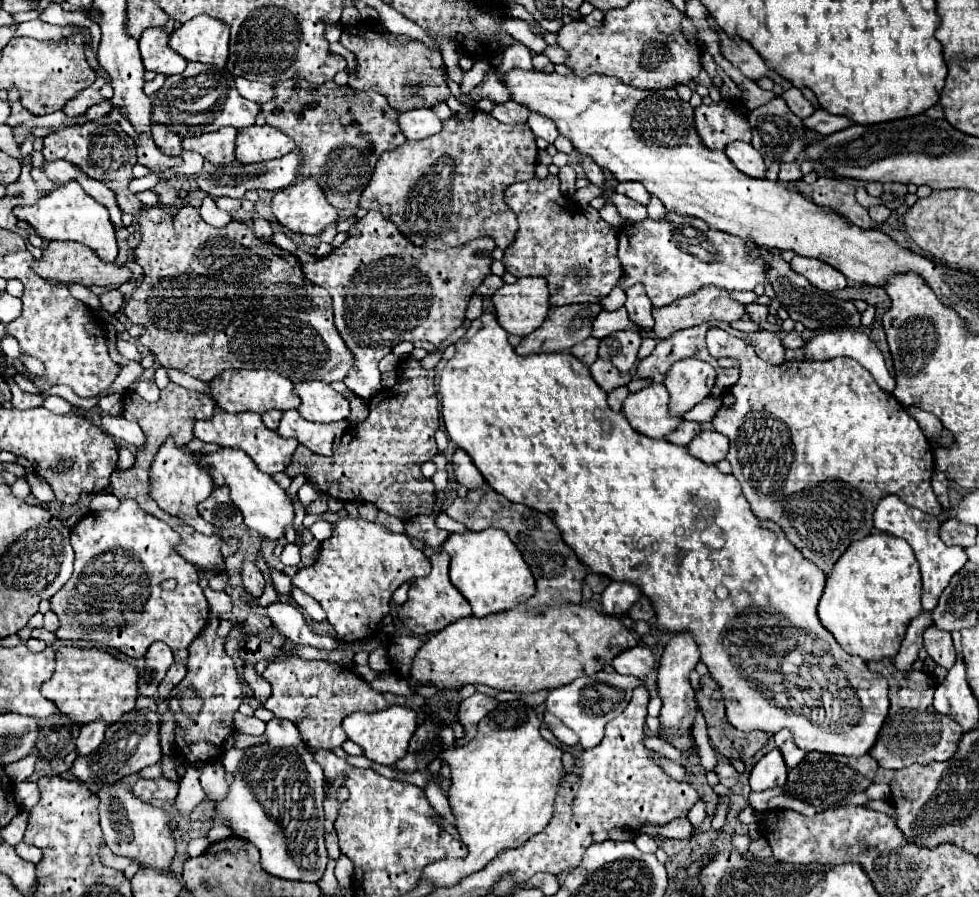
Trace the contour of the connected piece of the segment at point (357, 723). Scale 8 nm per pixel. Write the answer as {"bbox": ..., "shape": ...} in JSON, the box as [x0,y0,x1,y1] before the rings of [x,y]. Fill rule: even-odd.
{"bbox":[343,705,417,767],"shape":[[[395,705],[379,713],[353,713],[343,719],[343,731],[353,743],[357,743],[363,749],[363,757],[391,767],[395,765],[397,759],[405,755],[407,743],[415,733],[415,729],[417,729],[415,711],[409,707],[395,707]]]}

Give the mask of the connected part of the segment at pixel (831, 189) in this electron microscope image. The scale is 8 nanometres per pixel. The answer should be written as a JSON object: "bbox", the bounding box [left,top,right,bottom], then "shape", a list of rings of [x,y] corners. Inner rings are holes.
{"bbox":[797,177,877,229],"shape":[[[819,177],[811,185],[805,181],[797,181],[797,189],[805,193],[807,197],[811,197],[815,205],[831,207],[833,211],[841,213],[845,219],[849,219],[857,227],[863,227],[863,229],[877,227],[873,219],[869,217],[869,211],[855,201],[855,187],[851,185],[849,179]]]}

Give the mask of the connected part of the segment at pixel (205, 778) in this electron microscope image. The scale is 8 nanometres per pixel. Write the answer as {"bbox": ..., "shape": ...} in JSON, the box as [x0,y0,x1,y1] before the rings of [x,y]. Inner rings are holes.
{"bbox":[201,763,229,803],"shape":[[[207,763],[205,765],[205,769],[201,773],[201,787],[213,803],[219,803],[221,799],[225,799],[229,785],[225,781],[225,769],[221,763]]]}

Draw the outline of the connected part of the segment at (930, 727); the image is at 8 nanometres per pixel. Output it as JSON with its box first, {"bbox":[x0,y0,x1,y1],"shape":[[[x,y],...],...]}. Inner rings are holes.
{"bbox":[867,659,961,769],"shape":[[[883,659],[883,661],[869,661],[867,663],[873,673],[881,673],[889,681],[889,701],[891,709],[889,715],[879,731],[879,737],[871,749],[875,751],[875,759],[881,767],[885,769],[903,769],[913,763],[927,765],[931,761],[947,761],[955,755],[957,743],[961,739],[961,725],[955,723],[953,719],[939,715],[933,709],[933,691],[937,687],[935,679],[929,677],[923,671],[911,671],[907,677],[903,677],[895,665],[893,659]],[[917,719],[929,719],[919,723]]]}

